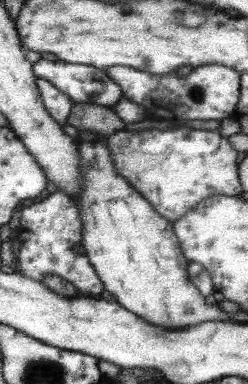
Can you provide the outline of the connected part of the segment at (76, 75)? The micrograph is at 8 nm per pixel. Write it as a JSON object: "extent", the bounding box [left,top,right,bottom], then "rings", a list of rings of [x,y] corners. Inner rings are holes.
{"extent":[33,57,123,109],"rings":[[[39,57],[39,61],[33,63],[33,73],[39,79],[47,79],[49,83],[53,83],[53,87],[57,87],[61,93],[69,95],[69,99],[73,103],[89,103],[89,105],[99,105],[99,107],[111,109],[113,105],[117,105],[119,99],[123,99],[121,87],[113,79],[109,79],[103,69],[97,69],[97,67],[65,63],[65,61],[57,61],[57,59],[41,59]]]}

